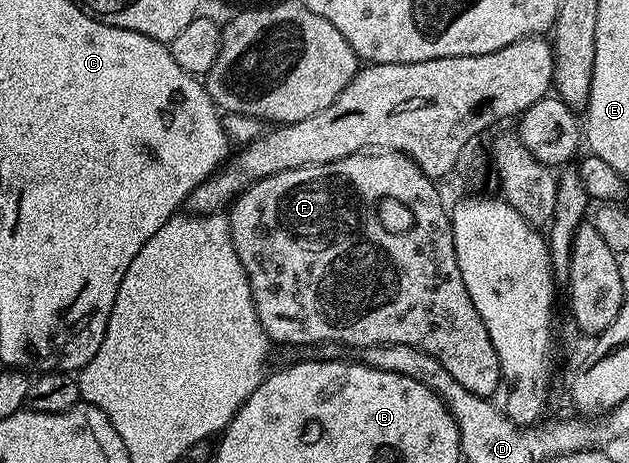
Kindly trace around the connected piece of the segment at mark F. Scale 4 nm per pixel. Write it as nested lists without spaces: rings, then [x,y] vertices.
[[[365,151],[350,155],[346,159],[338,159],[334,163],[307,165],[275,173],[248,186],[232,202],[227,219],[234,251],[248,276],[256,314],[269,342],[281,341],[284,345],[309,347],[325,343],[335,343],[341,347],[406,343],[410,347],[425,349],[427,353],[434,355],[434,359],[438,359],[438,363],[442,363],[442,367],[446,367],[446,371],[450,371],[450,375],[454,375],[454,379],[458,379],[458,383],[462,383],[466,391],[492,395],[496,388],[501,388],[498,355],[494,351],[494,343],[490,343],[490,331],[486,331],[486,323],[482,323],[482,315],[478,315],[478,307],[470,303],[466,283],[462,283],[462,271],[458,271],[458,259],[454,251],[452,219],[446,205],[444,209],[444,201],[440,198],[436,185],[437,182],[427,177],[405,153]]]

